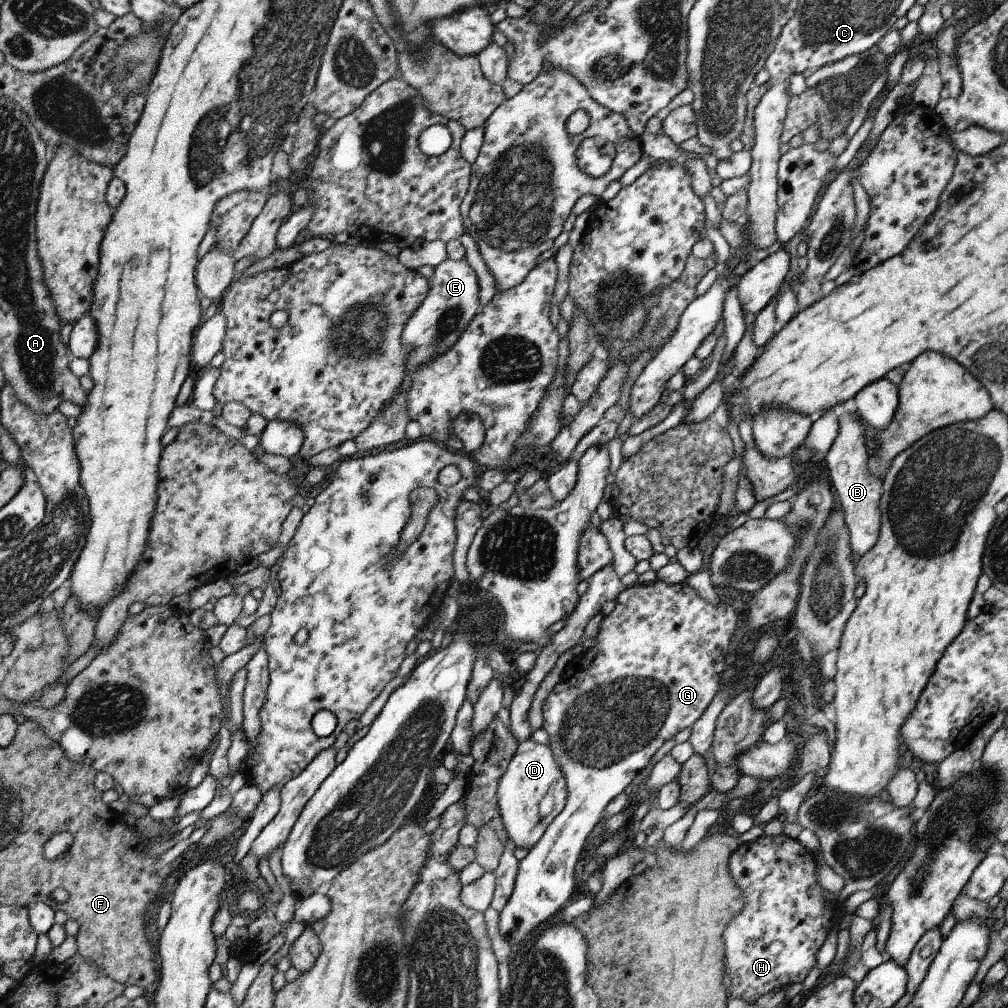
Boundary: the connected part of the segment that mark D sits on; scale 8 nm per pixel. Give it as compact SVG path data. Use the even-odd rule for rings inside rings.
M530 737L518 743L515 754L509 760L507 770L497 786L497 805L501 823L509 840L517 846L530 850L542 838L546 828L562 812L567 801L567 784L563 772L548 744ZM552 794L552 810L542 814L542 800Z

